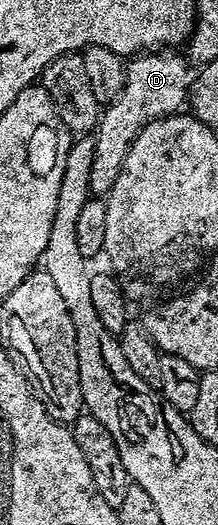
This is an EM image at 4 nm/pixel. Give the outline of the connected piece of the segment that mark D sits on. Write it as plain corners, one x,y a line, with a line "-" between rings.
141,52
130,61
125,68
125,86
121,93
113,101
104,107
103,113
95,127
95,160
91,160
91,184
90,191
97,196
108,195
109,190
115,184
119,172
123,168
123,160
131,148
131,144
137,138
137,133
141,127
150,120
160,118
166,114
178,111
187,102
187,94
191,85
190,63
180,58
177,54
165,54
169,52

